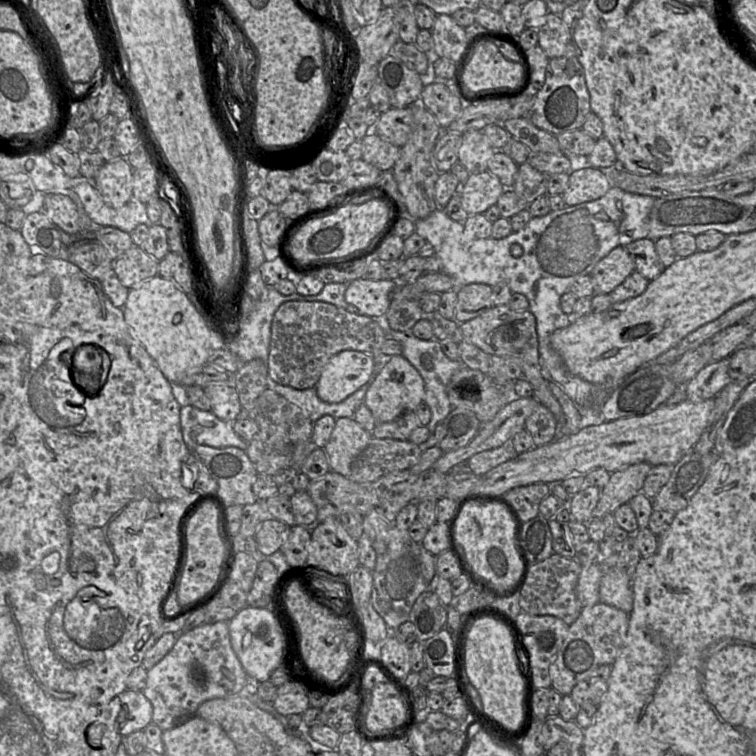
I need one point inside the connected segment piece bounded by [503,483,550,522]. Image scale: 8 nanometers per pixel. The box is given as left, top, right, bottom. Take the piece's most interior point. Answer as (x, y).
(526, 499)

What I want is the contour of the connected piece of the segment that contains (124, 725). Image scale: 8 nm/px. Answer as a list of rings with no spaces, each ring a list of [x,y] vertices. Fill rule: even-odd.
[[[126,689],[119,694],[121,709],[116,719],[116,730],[127,736],[143,730],[152,722],[153,707],[142,691]]]

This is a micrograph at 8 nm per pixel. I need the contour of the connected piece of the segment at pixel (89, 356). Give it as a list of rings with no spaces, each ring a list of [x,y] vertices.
[[[93,346],[73,352],[74,377],[86,390],[97,390],[101,386],[102,356]]]

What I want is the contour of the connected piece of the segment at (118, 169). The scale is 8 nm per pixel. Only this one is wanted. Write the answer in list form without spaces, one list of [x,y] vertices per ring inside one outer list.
[[[125,157],[105,162],[93,178],[104,201],[120,208],[132,199],[133,169]]]

